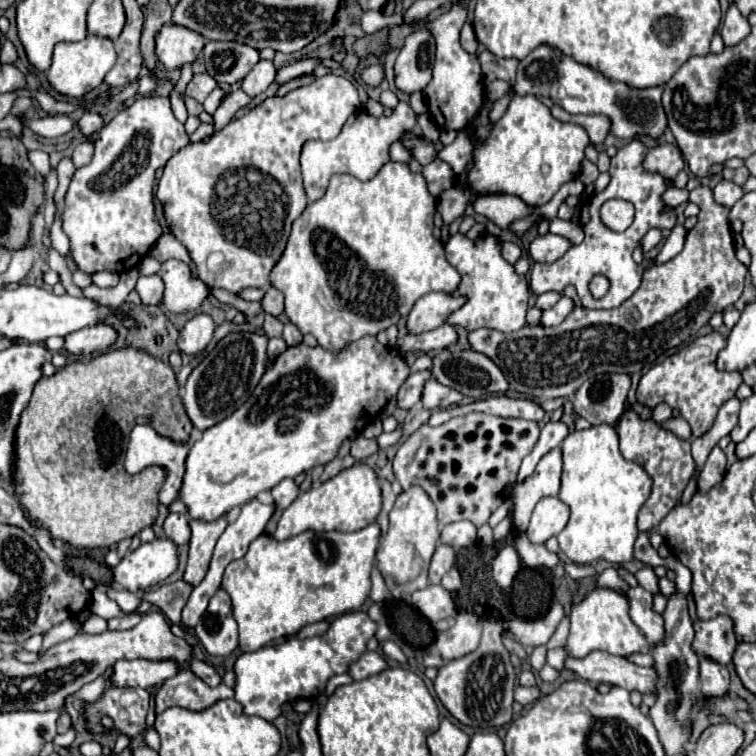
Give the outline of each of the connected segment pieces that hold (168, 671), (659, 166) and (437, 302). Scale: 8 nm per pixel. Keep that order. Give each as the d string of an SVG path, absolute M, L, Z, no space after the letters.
M118 660L112 666L110 684L124 688L124 686L140 686L150 688L158 686L164 680L178 674L178 666L172 660L152 662L152 660Z
M672 144L648 150L648 156L644 160L646 172L656 172L656 174L664 176L664 180L668 180L668 182L672 182L682 168L684 168L684 160L680 156L680 150Z
M430 292L430 294L422 296L414 304L412 312L408 314L408 332L422 334L426 330L434 330L434 328L442 326L454 310L464 306L464 300L468 300L468 298L452 296L452 294L444 294L444 292Z

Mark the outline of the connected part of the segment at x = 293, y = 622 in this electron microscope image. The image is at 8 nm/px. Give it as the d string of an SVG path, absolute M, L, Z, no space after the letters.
M368 524L358 532L302 532L296 538L276 542L270 536L258 536L244 558L234 560L222 580L222 588L230 594L234 606L234 618L240 630L240 648L252 652L264 644L296 634L302 626L314 624L332 616L340 616L350 610L358 610L370 594L370 572L374 566L374 554L380 540L380 526Z

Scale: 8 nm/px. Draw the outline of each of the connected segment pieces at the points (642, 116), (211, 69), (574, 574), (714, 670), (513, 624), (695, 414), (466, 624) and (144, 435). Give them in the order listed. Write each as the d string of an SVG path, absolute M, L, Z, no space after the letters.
M538 46L518 64L518 76L514 84L516 94L534 94L538 98L552 98L554 104L562 106L570 114L606 116L610 120L610 134L616 138L638 138L650 136L658 140L668 128L668 118L662 106L664 86L654 88L632 88L624 82L612 82L602 72L564 56L558 48Z
M206 42L204 64L206 72L218 80L218 84L240 82L260 60L258 50L238 42Z
M562 562L562 565L565 567L566 574L568 574L575 582L578 582L585 577L595 577L597 574L595 568L592 566L580 566L572 562L568 564Z
M704 658L700 660L700 682L702 696L724 696L730 688L730 672L726 666Z
M553 602L549 611L541 618L512 618L503 621L504 629L509 631L522 646L542 646L550 640L565 616L564 608Z
M710 332L702 338L696 338L692 344L680 348L676 354L668 356L662 364L650 368L638 384L638 404L654 408L660 402L666 402L672 408L678 408L682 418L688 420L692 436L702 436L714 424L714 418L724 402L736 396L742 378L730 378L728 372L716 370L716 356L726 346L726 340L718 332Z
M462 612L456 618L456 624L448 628L446 632L440 632L436 638L436 648L440 650L440 656L450 662L460 656L466 656L468 652L474 652L480 646L480 634L482 634L482 620L476 614Z
M136 426L129 436L128 449L124 460L125 470L128 474L136 474L136 472L140 472L140 470L144 470L146 466L152 466L152 464L164 466L168 474L166 474L166 482L160 490L160 502L170 506L174 500L180 498L180 484L182 484L182 478L184 478L184 464L186 464L188 450L190 450L190 446L186 442L176 444L176 442L156 434L156 430L150 428L150 426Z

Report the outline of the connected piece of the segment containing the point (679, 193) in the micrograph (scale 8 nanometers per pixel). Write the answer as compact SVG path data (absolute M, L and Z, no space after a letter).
M670 186L670 188L666 188L662 200L668 206L680 206L682 202L688 202L688 190L678 190L676 186Z

